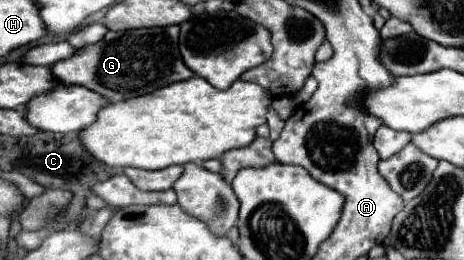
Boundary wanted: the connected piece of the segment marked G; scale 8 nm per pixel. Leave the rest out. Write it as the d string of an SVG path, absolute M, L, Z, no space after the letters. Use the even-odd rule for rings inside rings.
M179 26L165 28L143 28L143 30L127 30L123 32L107 32L103 40L97 44L89 44L77 50L73 56L51 66L53 78L61 84L77 84L85 86L109 102L129 100L147 92L157 90L159 86L167 86L171 82L187 80L193 72L183 64L181 54L177 50ZM159 66L161 66L161 84L159 84Z

